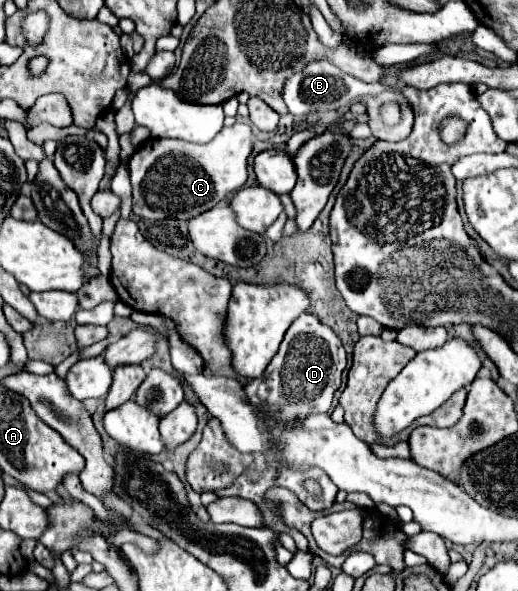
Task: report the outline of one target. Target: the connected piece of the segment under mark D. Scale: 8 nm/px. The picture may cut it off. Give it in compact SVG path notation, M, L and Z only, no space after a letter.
M301 313L287 329L285 339L259 379L245 385L247 399L261 403L263 413L277 419L305 419L305 415L331 409L333 393L341 385L341 373L347 365L341 339L331 327L325 327L315 315Z

